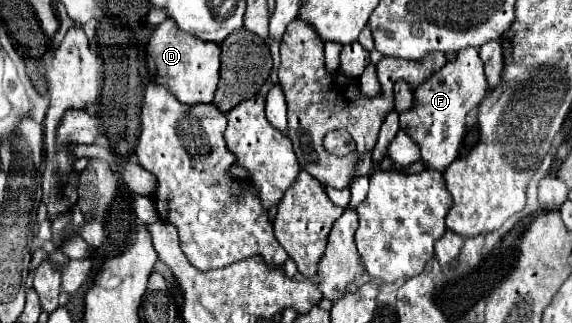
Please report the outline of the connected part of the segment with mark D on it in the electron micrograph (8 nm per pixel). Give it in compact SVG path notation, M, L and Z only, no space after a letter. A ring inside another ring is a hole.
M167 19L153 31L147 43L147 69L151 81L169 89L185 105L211 103L219 81L219 45L185 35Z

